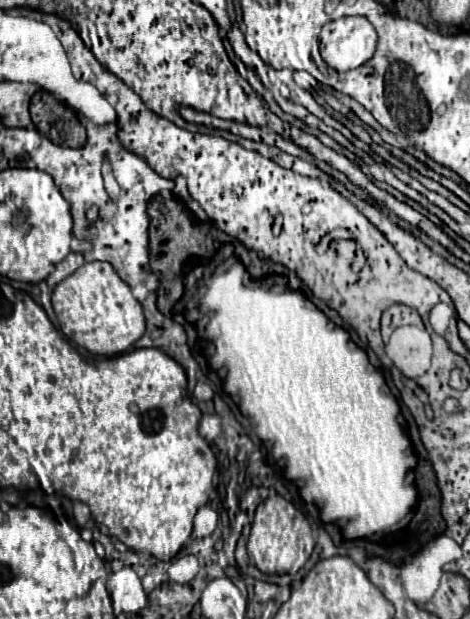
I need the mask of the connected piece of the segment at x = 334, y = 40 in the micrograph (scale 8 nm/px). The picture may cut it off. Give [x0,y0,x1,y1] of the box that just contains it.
[321,17,377,71]

